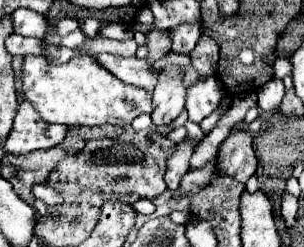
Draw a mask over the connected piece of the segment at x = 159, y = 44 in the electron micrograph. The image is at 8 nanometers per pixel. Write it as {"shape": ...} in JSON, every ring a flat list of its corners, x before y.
{"shape":[[154,30,147,34,145,46,147,48,147,61,153,65,161,59,167,51,171,50,171,37,168,30]]}

